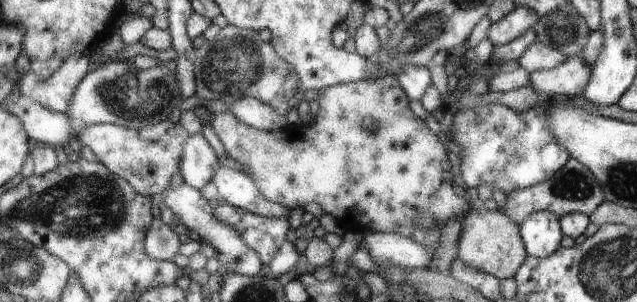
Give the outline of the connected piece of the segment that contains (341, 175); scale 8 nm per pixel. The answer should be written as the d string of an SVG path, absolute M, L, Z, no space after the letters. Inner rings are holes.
M385 75L384 79L369 79L367 81L359 82L348 82L338 85L333 85L331 87L325 87L320 92L320 97L318 98L318 113L316 114L316 121L312 125L309 124L305 126L304 136L301 136L301 130L299 134L288 134L285 129L278 131L264 131L261 129L253 128L251 125L245 124L240 121L233 113L213 113L209 111L207 107L197 107L194 110L195 116L200 118L201 122L205 121L206 125L217 134L219 140L223 143L224 149L228 156L231 156L233 160L237 160L249 168L252 179L255 181L260 191L263 193L265 198L270 201L275 202L275 204L281 204L290 210L302 211L305 204L309 202L315 202L319 204L324 212L331 214L336 221L344 224L346 229L349 228L359 228L362 226L369 231L379 231L380 233L397 233L401 236L410 238L415 242L418 242L421 247L430 253L436 253L436 250L440 247L440 238L442 237L442 229L446 227L450 222L461 221L470 210L469 204L465 198L457 196L455 190L453 190L453 182L451 182L451 164L449 164L449 158L447 158L447 152L443 148L443 144L439 142L439 138L427 128L427 124L423 122L423 119L419 120L409 104L407 104L407 98L405 98L405 91L399 88L399 83L393 75ZM366 117L375 118L377 120L377 127L374 132L368 132L363 125ZM424 213L430 213L434 217L434 223L432 229L424 229L422 226L418 225L418 216Z

